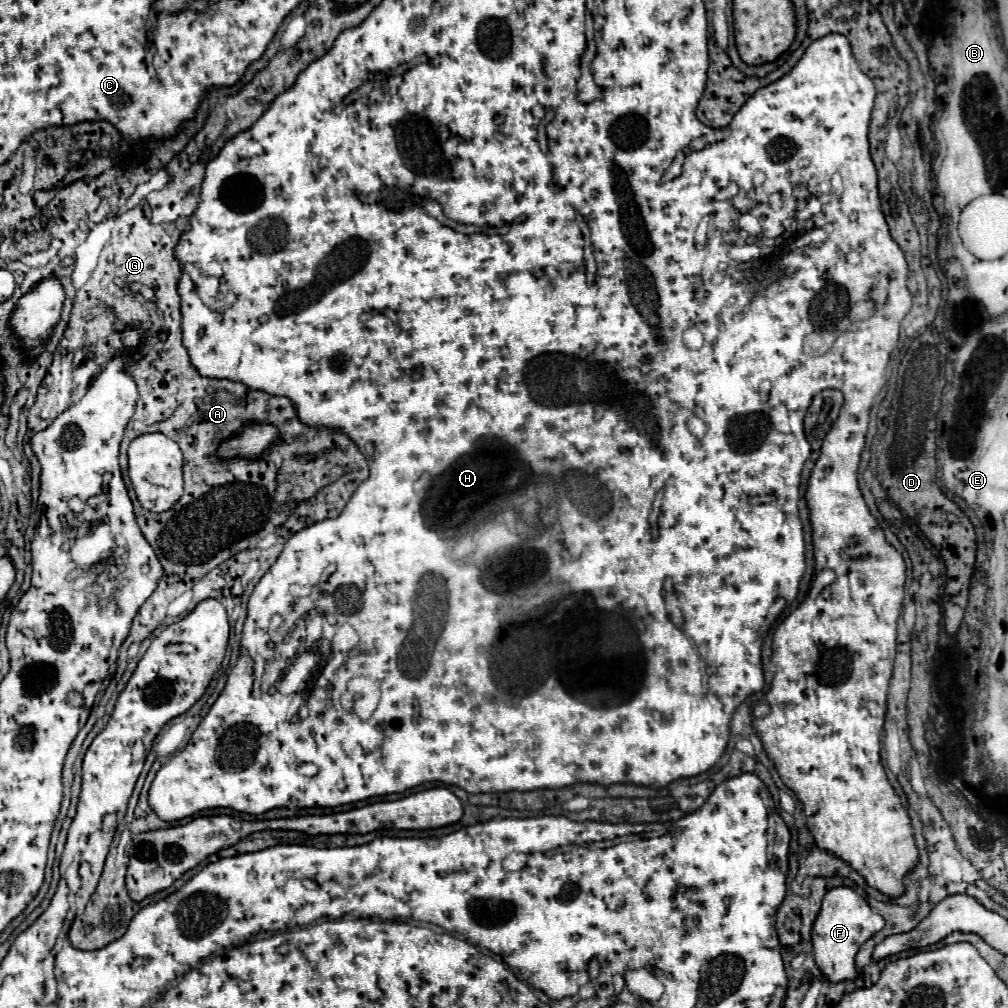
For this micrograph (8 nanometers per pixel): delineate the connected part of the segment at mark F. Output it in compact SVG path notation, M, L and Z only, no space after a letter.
M852 888L828 890L813 924L811 939L814 946L814 960L822 970L822 974L832 982L854 980L858 976L858 970L854 966L856 952L872 934L876 934L884 926L885 921L882 916L876 910L872 910L868 902Z

